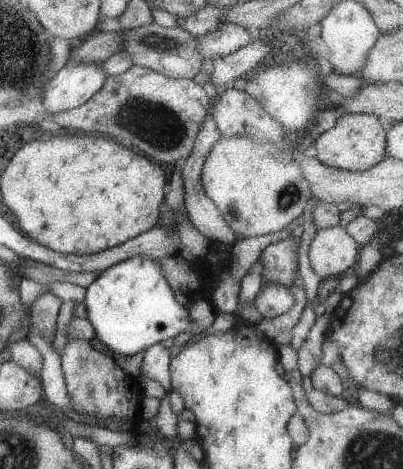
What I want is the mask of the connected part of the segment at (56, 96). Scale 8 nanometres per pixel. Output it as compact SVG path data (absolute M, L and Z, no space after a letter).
M68 61L41 87L43 113L63 113L86 103L105 81L105 71L97 63Z

